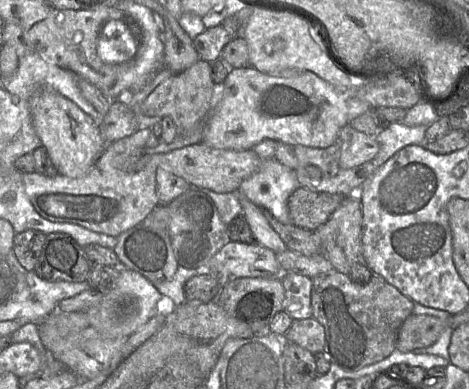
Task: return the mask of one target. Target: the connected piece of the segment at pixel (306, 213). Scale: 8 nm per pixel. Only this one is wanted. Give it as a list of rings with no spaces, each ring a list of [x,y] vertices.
[[[299,187],[288,200],[291,222],[296,227],[315,232],[330,219],[345,197]]]

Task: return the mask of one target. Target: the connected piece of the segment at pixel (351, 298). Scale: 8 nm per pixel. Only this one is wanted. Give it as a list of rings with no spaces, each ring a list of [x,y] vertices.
[[[337,270],[320,274],[312,278],[311,291],[312,318],[325,330],[323,354],[330,362],[344,370],[358,370],[387,358],[396,350],[398,331],[404,320],[413,313],[414,303],[384,278],[372,275],[366,284],[357,284],[349,275]]]

